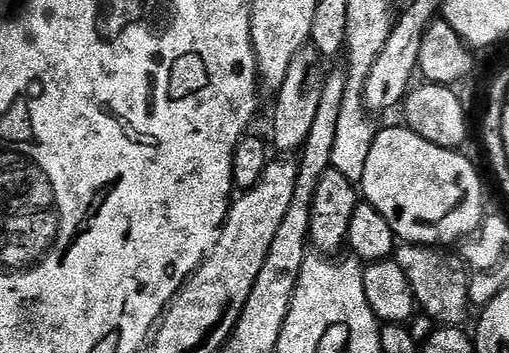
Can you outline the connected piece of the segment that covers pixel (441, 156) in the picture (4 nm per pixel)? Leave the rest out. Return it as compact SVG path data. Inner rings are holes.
M386 127L375 134L372 149L368 152L368 162L364 168L364 177L360 184L360 195L370 203L392 225L395 236L402 243L420 243L423 247L457 244L474 234L482 225L482 179L470 159L462 156L458 149L432 145L424 141L409 127Z

